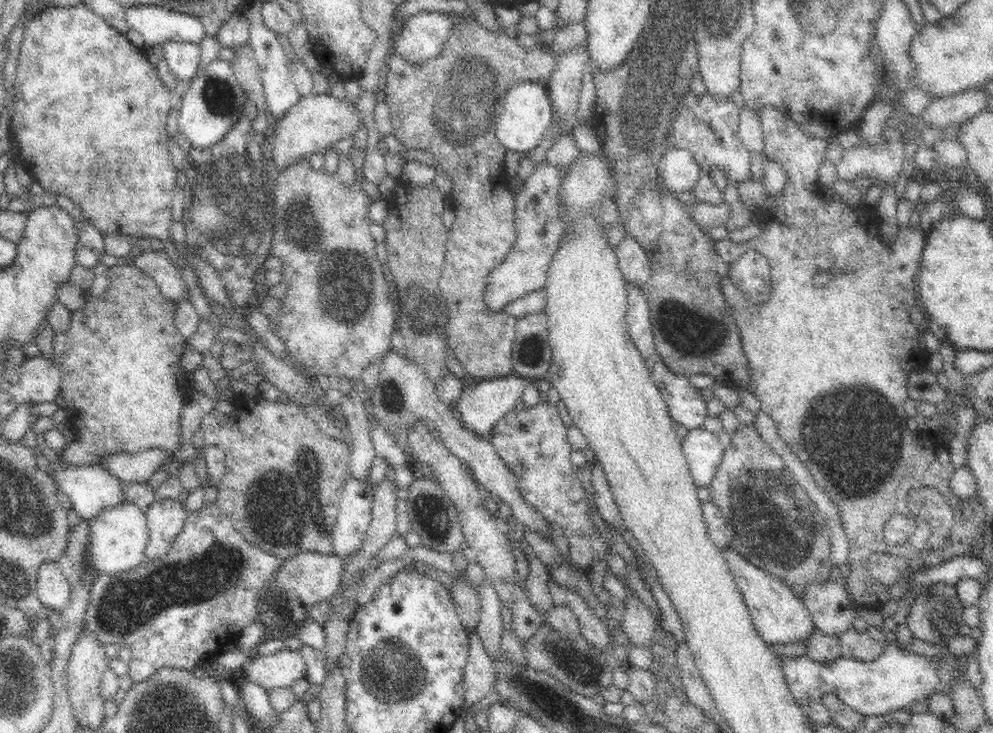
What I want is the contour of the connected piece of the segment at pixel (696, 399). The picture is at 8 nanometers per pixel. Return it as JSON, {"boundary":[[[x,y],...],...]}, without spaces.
{"boundary":[[[661,360],[651,370],[652,381],[662,394],[672,423],[686,430],[703,428],[707,417],[707,402],[694,379],[674,374]]]}

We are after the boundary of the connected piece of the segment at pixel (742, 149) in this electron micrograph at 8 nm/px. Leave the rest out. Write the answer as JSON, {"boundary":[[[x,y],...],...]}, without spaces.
{"boundary":[[[686,94],[680,104],[678,118],[674,118],[675,136],[670,140],[670,148],[686,148],[694,153],[700,170],[710,174],[715,168],[724,167],[728,179],[735,183],[751,179],[752,159],[750,151],[740,142],[738,135],[740,105],[727,100],[716,100],[706,94],[699,99]]]}

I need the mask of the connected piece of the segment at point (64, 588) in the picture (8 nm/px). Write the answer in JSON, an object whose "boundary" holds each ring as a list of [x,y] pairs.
{"boundary":[[[57,561],[40,563],[36,586],[39,601],[51,611],[62,610],[68,604],[71,586]]]}

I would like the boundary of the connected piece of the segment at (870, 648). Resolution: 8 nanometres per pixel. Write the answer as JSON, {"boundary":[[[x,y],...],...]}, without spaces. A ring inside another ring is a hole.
{"boundary":[[[848,628],[838,636],[841,646],[841,658],[859,660],[860,662],[872,662],[876,660],[885,649],[883,644],[872,639],[864,630],[858,631]]]}

